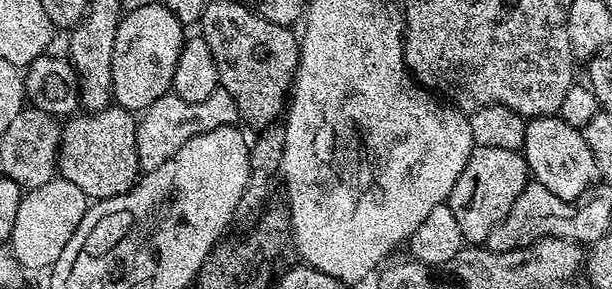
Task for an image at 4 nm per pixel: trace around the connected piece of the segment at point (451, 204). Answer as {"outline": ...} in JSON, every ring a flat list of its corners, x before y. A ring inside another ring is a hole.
{"outline":[[481,148,472,150,461,176,457,176,457,184,453,184,453,192,449,192,446,206,453,212,464,243,486,243,489,232,497,224,509,216,509,208,521,196,527,187,529,171,527,160,518,150,509,148]]}

